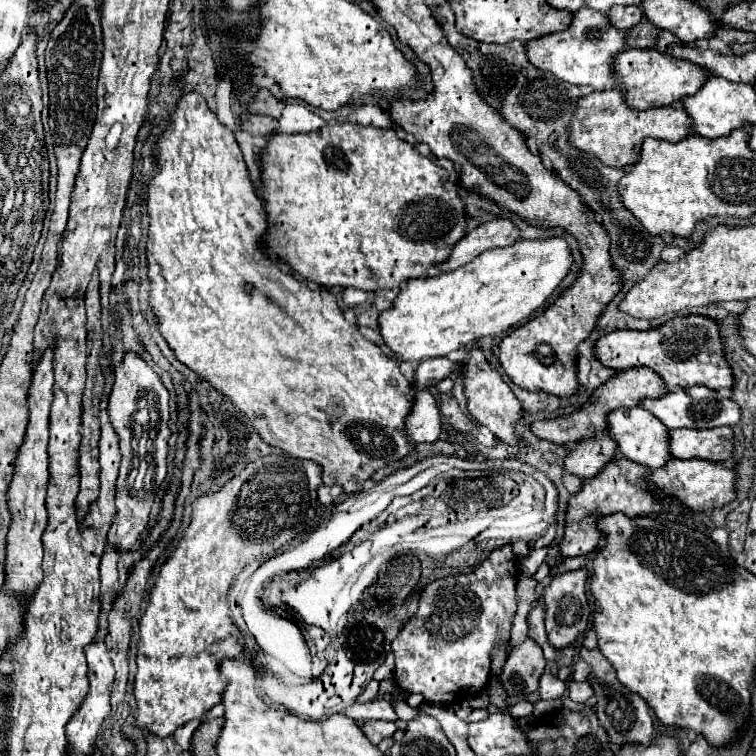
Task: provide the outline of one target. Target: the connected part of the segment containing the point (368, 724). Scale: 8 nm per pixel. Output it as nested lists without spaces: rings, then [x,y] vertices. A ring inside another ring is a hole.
[[[366,720],[362,724],[362,732],[374,744],[380,744],[380,740],[384,740],[386,736],[392,736],[396,732],[396,724],[394,722],[386,722],[386,720]]]

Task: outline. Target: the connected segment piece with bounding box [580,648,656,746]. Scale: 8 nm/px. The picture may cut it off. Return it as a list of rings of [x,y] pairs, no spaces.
[[[582,648],[580,658],[584,662],[588,662],[592,668],[592,676],[588,678],[588,682],[594,686],[594,696],[598,698],[598,702],[596,702],[598,720],[606,728],[606,732],[610,734],[610,740],[618,746],[624,746],[624,744],[650,746],[656,732],[654,732],[654,720],[652,720],[648,704],[638,694],[630,692],[626,686],[622,686],[618,682],[616,670],[610,666],[610,662],[604,658],[604,654],[598,648],[594,648],[594,650]]]

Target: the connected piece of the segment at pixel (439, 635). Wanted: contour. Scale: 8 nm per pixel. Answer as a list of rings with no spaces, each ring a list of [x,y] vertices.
[[[510,544],[496,548],[486,558],[486,562],[482,562],[476,570],[468,574],[454,574],[430,582],[420,596],[416,616],[404,626],[404,630],[392,642],[392,652],[396,656],[396,670],[394,670],[396,686],[406,694],[414,692],[424,694],[426,702],[442,702],[442,704],[456,704],[460,702],[462,696],[474,696],[482,692],[490,680],[492,650],[510,640],[512,618],[516,616],[518,610],[516,582],[518,582],[518,560],[512,554]]]

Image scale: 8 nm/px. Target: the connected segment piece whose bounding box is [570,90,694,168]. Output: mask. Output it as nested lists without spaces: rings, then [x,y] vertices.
[[[604,90],[604,92],[590,92],[578,100],[578,110],[570,124],[570,144],[596,154],[608,166],[624,168],[628,164],[638,162],[638,154],[642,148],[644,138],[660,138],[668,142],[680,142],[686,136],[694,134],[690,130],[690,116],[684,108],[652,108],[646,112],[634,110],[626,104],[624,90]]]

